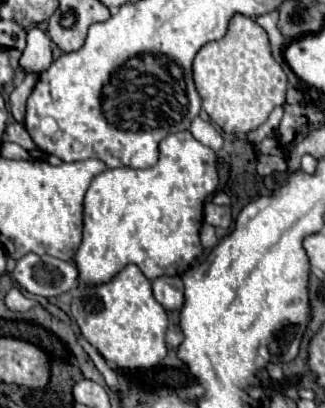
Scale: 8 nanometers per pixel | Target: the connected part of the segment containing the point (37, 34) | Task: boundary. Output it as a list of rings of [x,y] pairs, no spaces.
[[[33,27],[27,31],[27,47],[21,55],[21,67],[25,71],[45,71],[49,63],[53,61],[51,57],[51,39],[45,31],[39,27]]]

